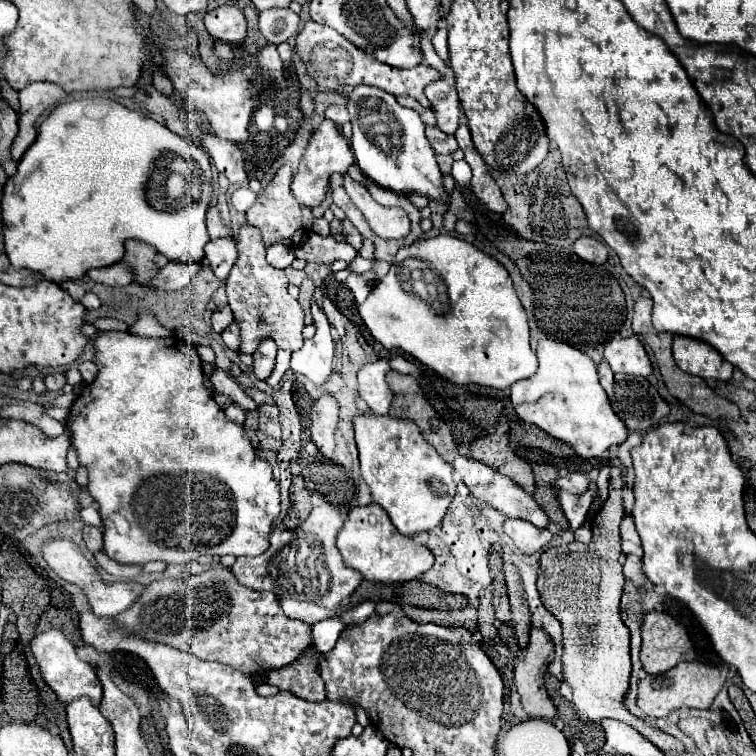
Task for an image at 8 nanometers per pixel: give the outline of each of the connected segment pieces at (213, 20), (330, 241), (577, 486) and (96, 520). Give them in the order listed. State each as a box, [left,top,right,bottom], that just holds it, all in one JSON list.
[[204,4,246,48],[296,232,358,264],[556,472,590,494],[80,508,102,526]]

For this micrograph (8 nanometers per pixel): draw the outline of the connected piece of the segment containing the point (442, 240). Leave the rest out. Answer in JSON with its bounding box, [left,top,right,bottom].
[358,234,538,390]

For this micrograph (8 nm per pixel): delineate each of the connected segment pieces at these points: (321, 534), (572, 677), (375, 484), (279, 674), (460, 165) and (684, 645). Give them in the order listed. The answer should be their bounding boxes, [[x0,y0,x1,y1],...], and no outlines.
[[232,500,362,610],[538,476,684,752],[354,416,456,536],[268,646,326,702],[452,160,470,186],[640,612,694,674]]

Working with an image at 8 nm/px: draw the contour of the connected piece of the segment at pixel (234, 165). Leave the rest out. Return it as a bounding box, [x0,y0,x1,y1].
[200,134,246,184]

